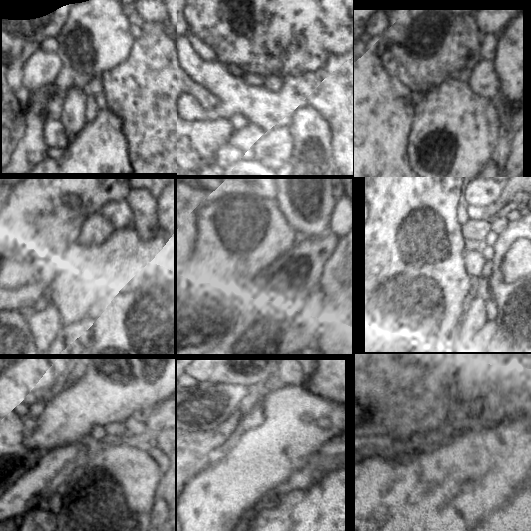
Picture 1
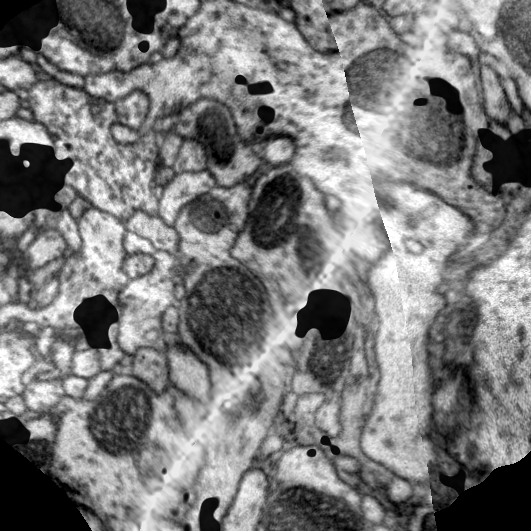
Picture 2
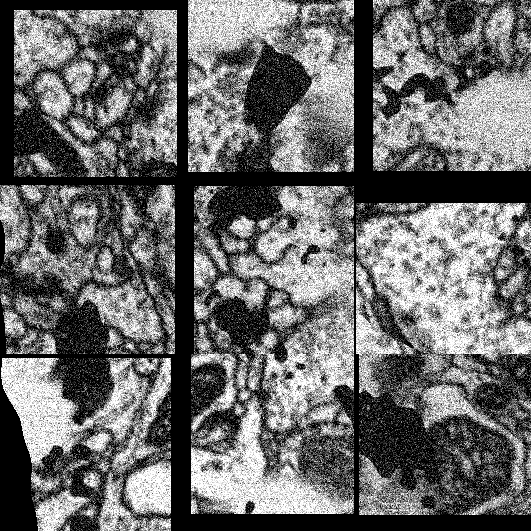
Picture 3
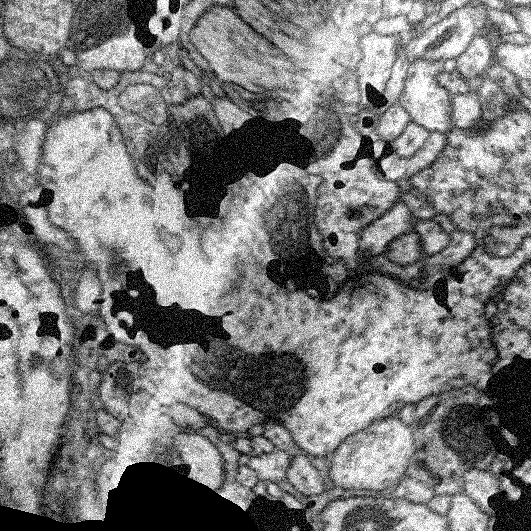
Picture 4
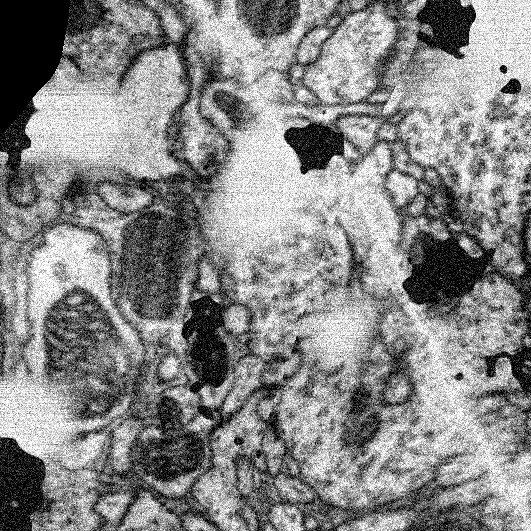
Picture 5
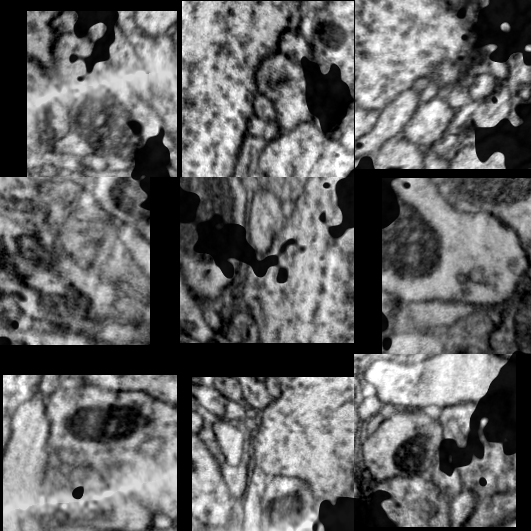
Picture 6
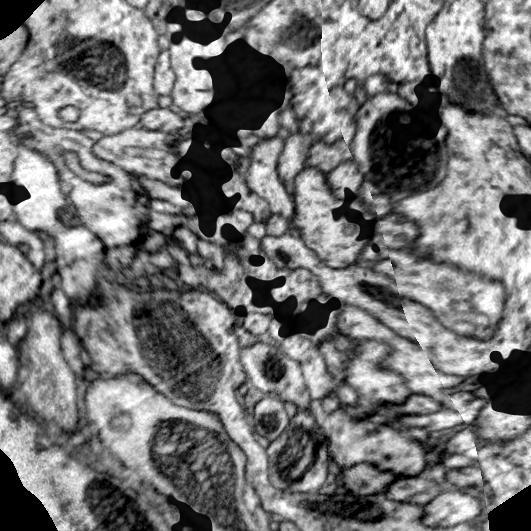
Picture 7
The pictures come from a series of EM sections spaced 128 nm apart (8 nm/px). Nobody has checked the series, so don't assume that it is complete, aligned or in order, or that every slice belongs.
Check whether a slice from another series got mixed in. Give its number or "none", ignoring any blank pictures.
none

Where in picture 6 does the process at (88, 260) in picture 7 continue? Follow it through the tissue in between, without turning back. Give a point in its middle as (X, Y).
(462, 374)

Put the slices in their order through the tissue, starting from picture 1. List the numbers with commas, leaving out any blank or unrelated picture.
1, 2, 4, 6, 3, 5, 7

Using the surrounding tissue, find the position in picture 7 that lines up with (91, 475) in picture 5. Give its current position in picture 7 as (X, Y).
(268, 521)

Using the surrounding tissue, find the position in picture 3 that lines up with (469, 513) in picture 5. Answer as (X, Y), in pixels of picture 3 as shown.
(529, 64)

